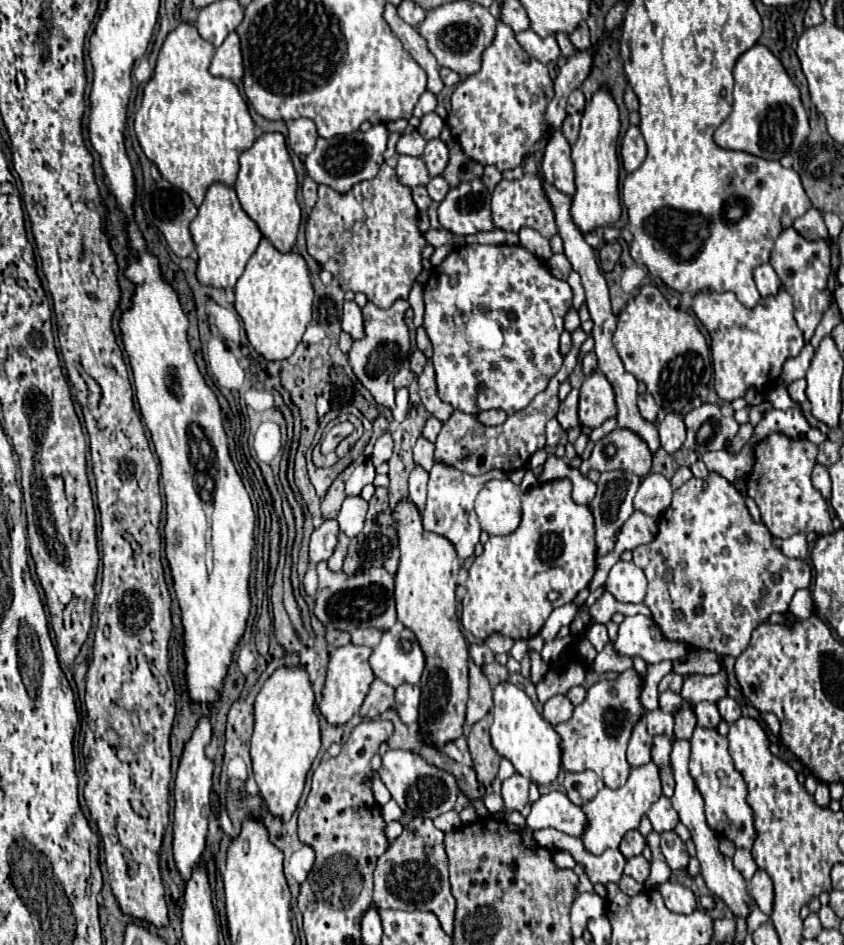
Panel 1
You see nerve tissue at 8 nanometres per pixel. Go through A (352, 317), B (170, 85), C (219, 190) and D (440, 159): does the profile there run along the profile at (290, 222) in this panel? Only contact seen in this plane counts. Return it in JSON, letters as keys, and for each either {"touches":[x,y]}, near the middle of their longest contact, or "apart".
{"A":"apart","B":{"touches":[240,155]},"C":{"touches":[246,212]},"D":"apart"}

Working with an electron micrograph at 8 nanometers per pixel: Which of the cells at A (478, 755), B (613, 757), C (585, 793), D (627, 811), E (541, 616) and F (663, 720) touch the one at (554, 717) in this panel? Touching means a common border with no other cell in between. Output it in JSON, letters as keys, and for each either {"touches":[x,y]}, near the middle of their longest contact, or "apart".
{"A":"apart","B":{"touches":[566,720]},"C":"apart","D":"apart","E":"apart","F":"apart"}

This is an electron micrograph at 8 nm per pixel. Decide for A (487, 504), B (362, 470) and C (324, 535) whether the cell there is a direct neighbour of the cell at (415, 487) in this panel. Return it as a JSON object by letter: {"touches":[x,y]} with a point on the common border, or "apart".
{"A":"apart","B":"apart","C":"apart"}

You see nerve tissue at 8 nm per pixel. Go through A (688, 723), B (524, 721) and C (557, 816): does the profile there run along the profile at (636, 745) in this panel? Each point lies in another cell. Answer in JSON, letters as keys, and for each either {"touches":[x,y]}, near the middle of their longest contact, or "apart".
{"A":"apart","B":"apart","C":"apart"}

